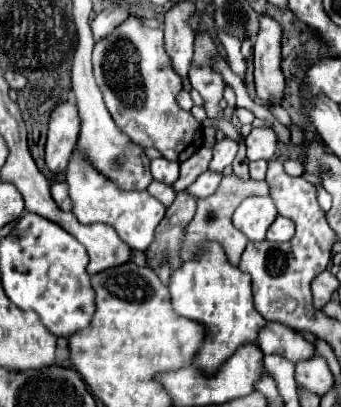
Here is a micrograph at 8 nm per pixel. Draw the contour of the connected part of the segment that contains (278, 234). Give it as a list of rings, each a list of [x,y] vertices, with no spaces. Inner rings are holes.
[[[277,216],[275,222],[267,230],[267,240],[271,240],[271,242],[287,242],[287,240],[293,238],[293,234],[295,234],[295,224],[289,218]]]

